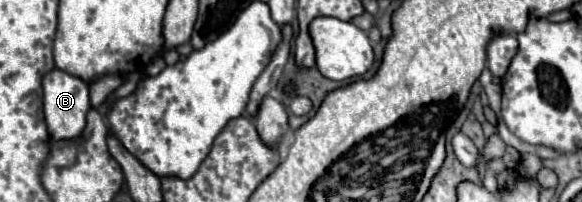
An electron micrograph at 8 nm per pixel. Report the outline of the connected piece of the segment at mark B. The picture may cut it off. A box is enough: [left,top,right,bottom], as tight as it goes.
[43,68,91,142]

